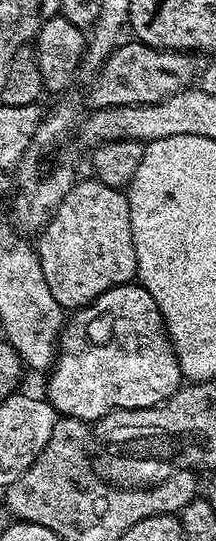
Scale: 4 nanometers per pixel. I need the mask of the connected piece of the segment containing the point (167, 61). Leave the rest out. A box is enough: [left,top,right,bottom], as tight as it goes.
[87,42,195,109]

